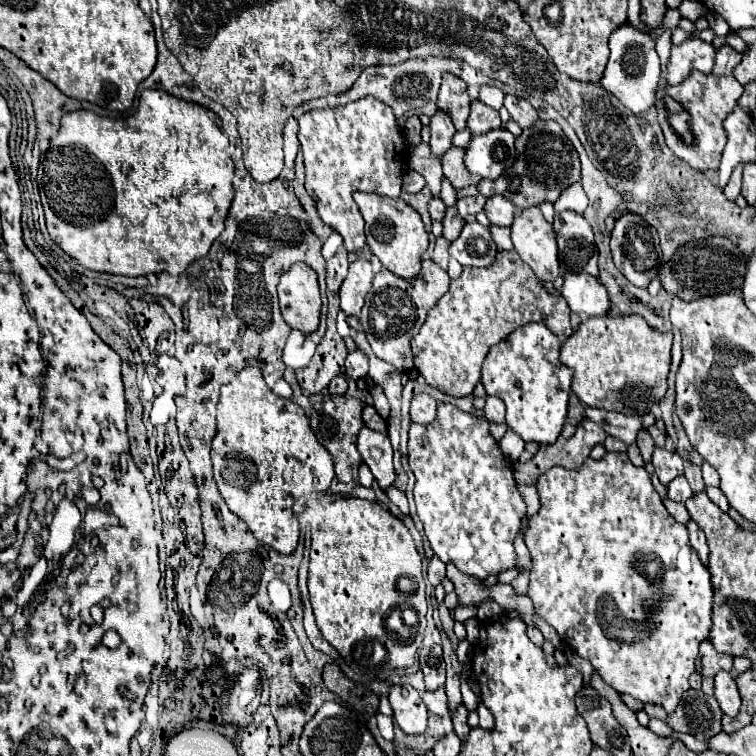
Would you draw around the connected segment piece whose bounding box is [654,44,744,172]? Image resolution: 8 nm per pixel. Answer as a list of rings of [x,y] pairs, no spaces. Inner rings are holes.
[[[728,44],[716,50],[714,68],[710,74],[692,72],[686,80],[678,86],[666,86],[656,90],[656,108],[658,108],[658,122],[662,126],[664,138],[668,148],[684,162],[688,162],[694,170],[716,170],[720,164],[720,156],[726,144],[724,120],[730,112],[734,112],[738,98],[742,96],[744,88],[734,80],[732,70],[740,64],[742,56]],[[678,116],[686,116],[678,120]]]

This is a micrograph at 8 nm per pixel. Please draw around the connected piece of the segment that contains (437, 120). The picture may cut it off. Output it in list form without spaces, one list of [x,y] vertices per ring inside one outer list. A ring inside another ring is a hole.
[[[438,110],[438,112],[430,118],[430,132],[432,132],[432,138],[430,138],[432,152],[442,158],[442,156],[452,148],[452,136],[454,136],[454,132],[456,132],[450,116],[446,116],[446,112]]]

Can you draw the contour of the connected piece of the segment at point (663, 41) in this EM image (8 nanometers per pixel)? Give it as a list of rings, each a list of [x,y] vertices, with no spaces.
[[[662,30],[660,36],[656,38],[656,52],[658,52],[660,60],[662,60],[662,68],[666,68],[666,60],[668,60],[668,56],[670,56],[670,46],[672,46],[670,34],[672,34],[670,30]]]

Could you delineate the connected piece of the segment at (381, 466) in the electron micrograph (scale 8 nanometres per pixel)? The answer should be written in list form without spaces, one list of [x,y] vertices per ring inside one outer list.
[[[362,428],[358,434],[358,450],[366,462],[366,466],[372,470],[378,486],[382,490],[388,490],[396,478],[394,466],[392,466],[392,444],[386,434],[374,432],[370,428]]]

